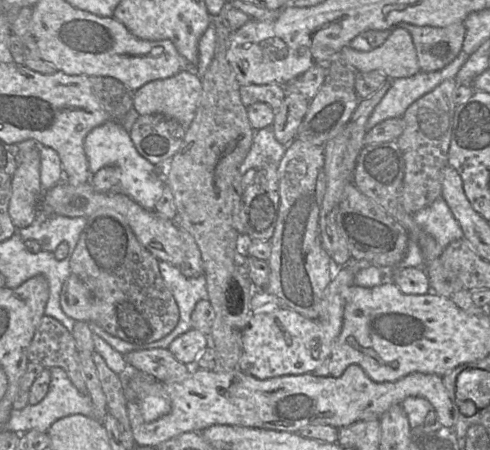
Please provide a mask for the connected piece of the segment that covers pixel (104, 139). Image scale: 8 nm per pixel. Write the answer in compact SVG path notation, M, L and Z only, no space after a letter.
M110 120L91 130L84 140L84 150L91 174L105 166L113 166L118 171L118 189L145 209L155 211L155 204L167 185L165 180L167 165L164 165L164 173L158 173L157 165L149 162L136 150L129 131L121 122Z

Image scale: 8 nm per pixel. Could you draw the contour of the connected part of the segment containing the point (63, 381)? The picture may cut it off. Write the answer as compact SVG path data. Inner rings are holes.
M55 366L49 370L51 374L51 382L46 396L35 405L28 404L22 409L13 410L10 414L9 420L2 425L4 430L20 434L31 430L47 432L55 421L66 416L81 414L92 418L94 417L92 401L86 394L83 394L77 389L65 370Z

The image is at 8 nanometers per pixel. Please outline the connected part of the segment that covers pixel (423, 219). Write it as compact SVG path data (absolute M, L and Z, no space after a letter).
M442 198L411 216L419 228L430 235L441 249L447 247L454 240L463 238L459 223Z

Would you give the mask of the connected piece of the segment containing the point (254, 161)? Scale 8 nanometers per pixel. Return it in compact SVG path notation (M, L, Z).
M272 127L255 130L251 148L239 167L240 176L250 169L277 166L284 152L285 146L276 139Z

